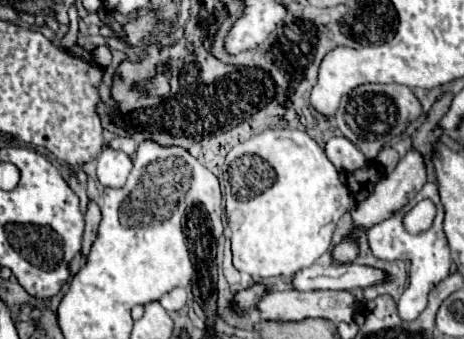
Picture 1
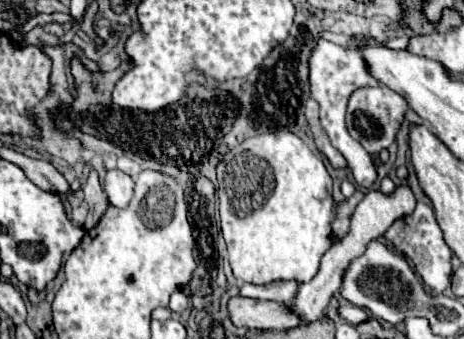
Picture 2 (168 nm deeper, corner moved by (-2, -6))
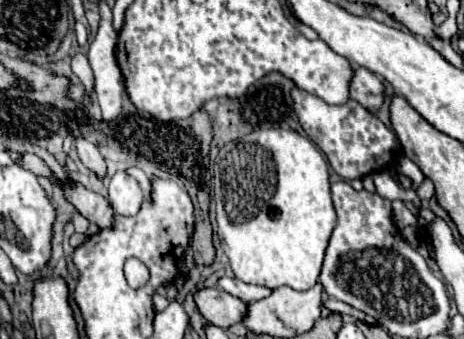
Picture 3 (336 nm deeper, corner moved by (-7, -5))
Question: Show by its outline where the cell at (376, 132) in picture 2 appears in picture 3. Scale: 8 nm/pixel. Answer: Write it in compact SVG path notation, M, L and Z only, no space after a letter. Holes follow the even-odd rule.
M356 68L356 74L350 86L350 98L356 100L368 112L376 114L384 104L384 84L370 70Z

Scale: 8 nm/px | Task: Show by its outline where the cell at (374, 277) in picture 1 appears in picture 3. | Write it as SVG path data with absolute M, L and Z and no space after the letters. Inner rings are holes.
M228 276L220 278L220 280L218 280L218 286L220 286L222 290L230 292L232 296L244 300L244 302L258 302L258 300L264 300L264 298L268 298L268 296L272 294L272 290L266 288L266 286L246 284L246 282L242 282L242 280L228 278Z

